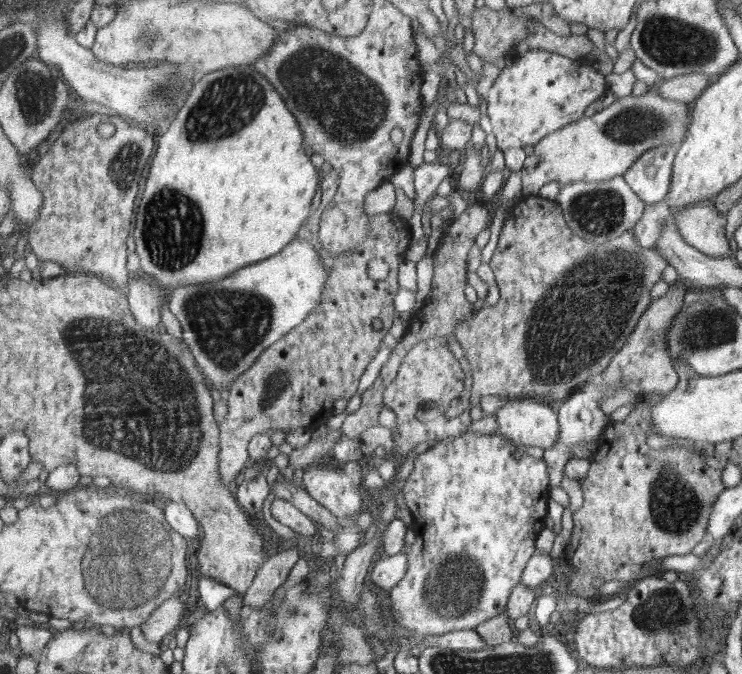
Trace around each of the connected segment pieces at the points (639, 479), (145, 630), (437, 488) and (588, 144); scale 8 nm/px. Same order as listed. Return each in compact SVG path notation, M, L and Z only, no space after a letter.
M661 393L638 395L636 408L625 422L611 420L607 424L599 449L589 459L590 468L582 480L584 504L572 516L574 526L565 552L575 569L564 576L567 589L586 600L597 600L598 593L592 588L595 577L602 578L604 582L633 584L655 575L649 569L640 569L640 565L649 564L658 558L665 560L669 556L689 554L695 544L705 539L705 527L708 526L713 503L725 488L721 470L705 468L702 458L695 452L685 448L672 448L672 445L660 449L649 447L647 436L657 433L651 422L651 405L655 405L663 397L665 395Z
M175 595L164 604L161 604L161 607L157 608L157 611L153 612L153 615L144 624L141 624L140 629L147 641L156 643L161 642L165 636L172 636L175 631L181 627L180 623L185 619L185 616L188 613L185 610L183 611L183 606L190 606L181 603L179 595Z
M464 433L461 436L438 441L423 454L416 456L414 468L405 482L404 502L411 512L412 526L416 531L417 541L404 547L403 551L409 558L407 575L395 588L389 591L390 596L385 600L385 608L389 612L389 618L393 619L389 622L395 622L397 626L407 629L413 638L425 640L425 636L441 636L441 634L452 633L453 631L476 630L481 624L487 623L487 620L492 620L506 613L512 592L520 584L521 577L525 574L525 568L528 567L532 556L536 554L537 539L546 526L547 514L549 514L549 498L551 500L551 494L549 494L551 478L549 478L549 466L547 466L545 458L534 458L525 453L520 456L517 445L500 433L493 435Z
M649 87L645 93L639 96L617 97L601 112L597 112L590 118L585 117L577 123L568 124L568 127L553 132L553 135L547 136L534 146L534 151L526 158L524 168L520 172L523 178L522 193L524 197L537 195L539 190L549 182L557 182L562 186L575 182L609 181L617 176L624 176L633 167L633 164L645 155L645 152L658 147L681 146L686 140L692 121L693 114L689 104L670 100L669 97L662 94L659 87Z

